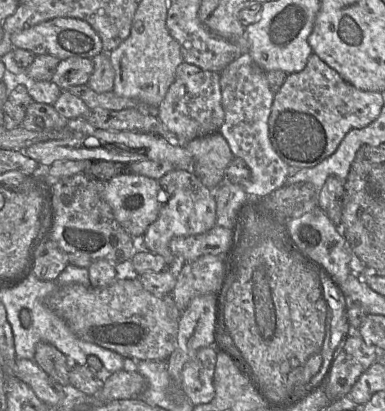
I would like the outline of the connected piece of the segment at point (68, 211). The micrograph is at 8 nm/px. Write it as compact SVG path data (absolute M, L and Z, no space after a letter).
M78 173L59 179L46 190L53 215L49 237L67 255L69 264L88 268L94 261L105 259L115 266L136 253L132 237L116 221L104 199L104 187L104 181Z

